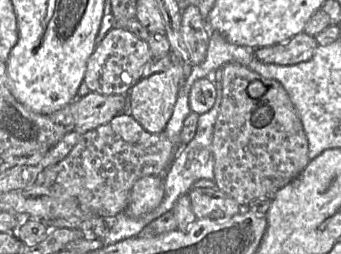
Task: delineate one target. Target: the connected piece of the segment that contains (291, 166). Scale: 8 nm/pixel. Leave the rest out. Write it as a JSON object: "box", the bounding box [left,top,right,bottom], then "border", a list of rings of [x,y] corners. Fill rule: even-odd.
{"box":[212,62,310,207],"border":[[[236,62],[223,67],[222,102],[214,125],[212,152],[216,188],[242,207],[255,199],[272,200],[277,191],[294,180],[310,162],[302,122],[284,87]]]}

